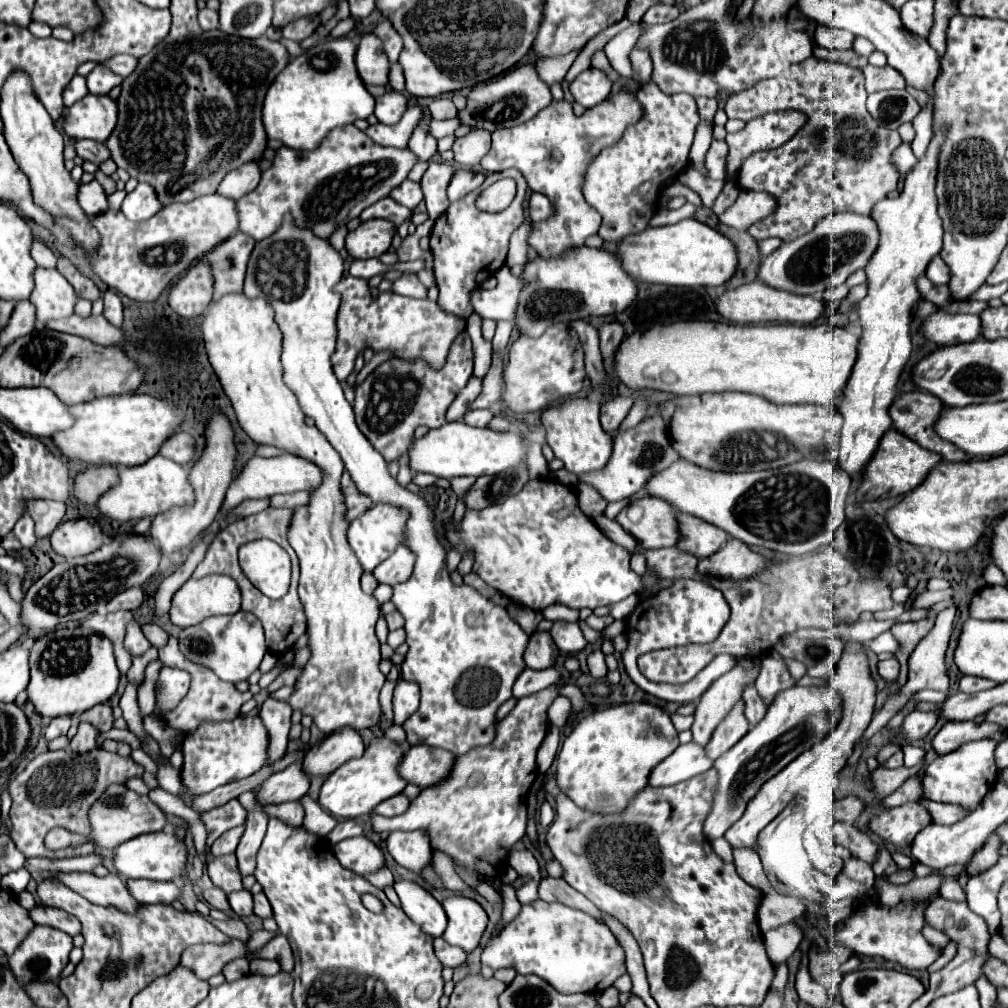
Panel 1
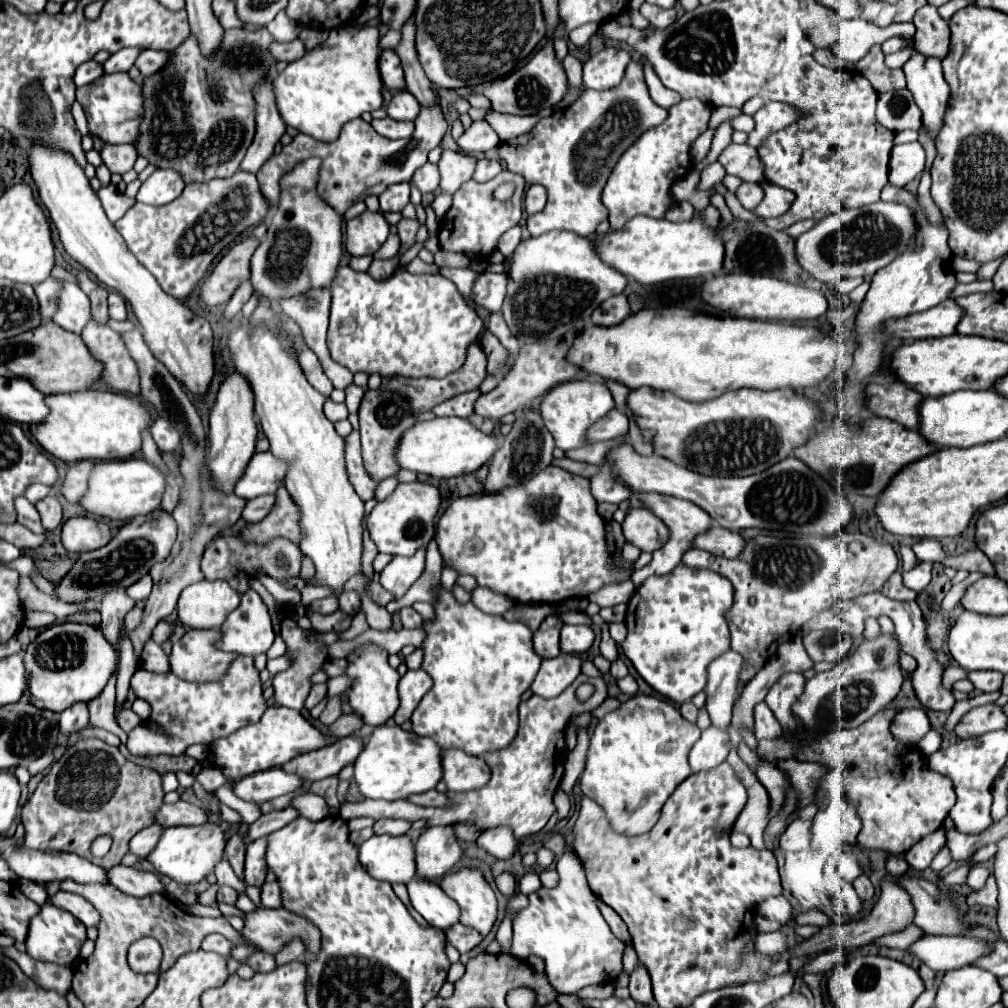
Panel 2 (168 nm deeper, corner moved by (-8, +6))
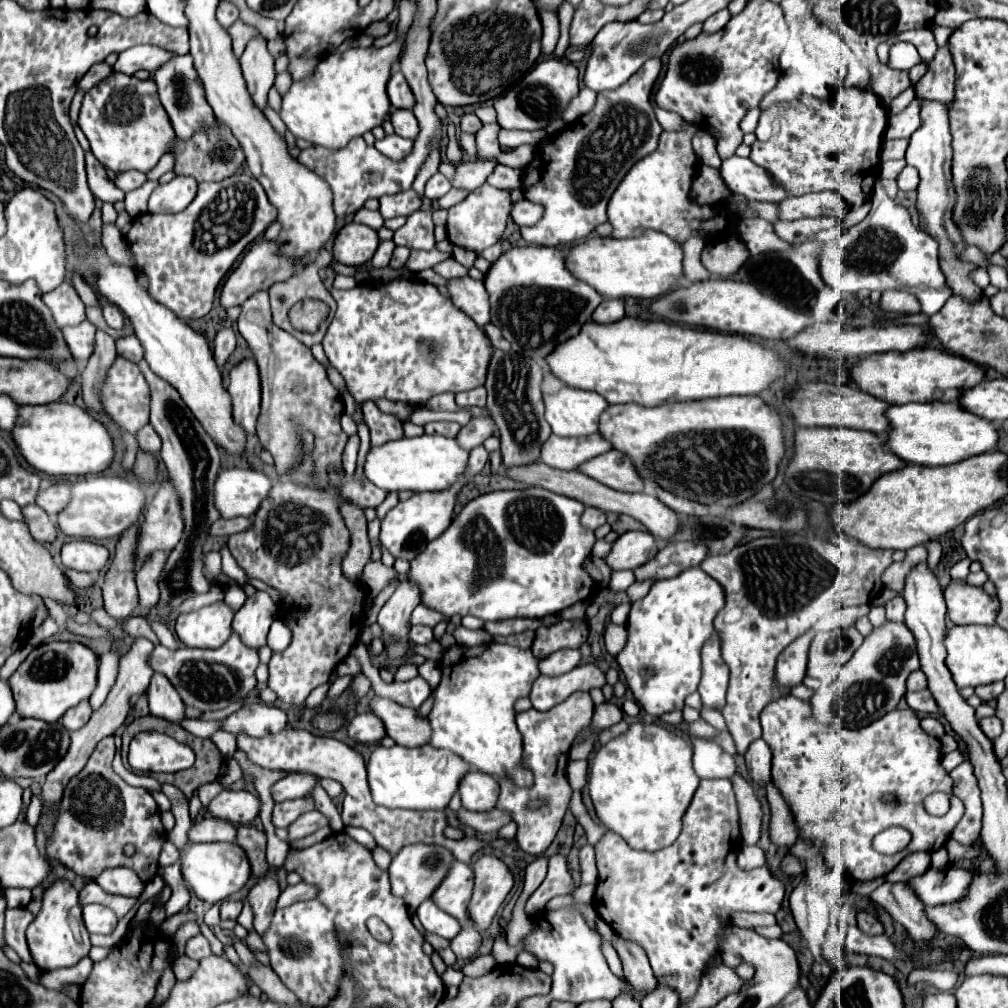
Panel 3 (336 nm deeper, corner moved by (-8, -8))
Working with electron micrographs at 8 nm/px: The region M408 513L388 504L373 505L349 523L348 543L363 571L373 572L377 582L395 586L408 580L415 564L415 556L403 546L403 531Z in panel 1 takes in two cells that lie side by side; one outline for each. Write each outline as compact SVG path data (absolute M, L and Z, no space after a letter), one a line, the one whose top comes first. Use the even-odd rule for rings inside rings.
M388 504L373 505L364 514L349 523L347 531L348 543L356 555L363 571L373 572L378 564L392 555L396 547L404 541L403 531L408 520L408 513Z
M403 544L396 547L395 552L378 564L373 570L377 582L395 586L408 580L415 564L415 556Z

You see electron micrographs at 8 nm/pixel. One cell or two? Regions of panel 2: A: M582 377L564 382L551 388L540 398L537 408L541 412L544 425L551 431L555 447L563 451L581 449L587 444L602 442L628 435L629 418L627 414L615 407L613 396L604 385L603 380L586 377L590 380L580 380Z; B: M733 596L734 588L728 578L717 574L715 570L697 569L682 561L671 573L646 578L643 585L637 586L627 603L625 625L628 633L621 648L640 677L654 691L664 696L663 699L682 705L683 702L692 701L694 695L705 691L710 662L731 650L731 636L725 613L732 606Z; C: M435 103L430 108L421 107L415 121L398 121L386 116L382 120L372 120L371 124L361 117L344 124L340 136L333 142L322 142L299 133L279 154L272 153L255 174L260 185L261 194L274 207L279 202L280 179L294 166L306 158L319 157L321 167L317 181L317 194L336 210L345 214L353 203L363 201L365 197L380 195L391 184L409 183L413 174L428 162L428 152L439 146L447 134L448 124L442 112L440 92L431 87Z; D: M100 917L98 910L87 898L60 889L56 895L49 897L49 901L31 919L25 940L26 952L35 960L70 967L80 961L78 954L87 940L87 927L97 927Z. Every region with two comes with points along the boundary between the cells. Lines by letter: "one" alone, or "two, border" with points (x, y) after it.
A: two, border (615, 407), (605, 413), (586, 432), (586, 438), (589, 441)
B: one
C: two, border (415, 121), (413, 132), (408, 137), (398, 139), (389, 139), (377, 133), (371, 124)
D: two, border (49, 900), (53, 905), (57, 905), (61, 909), (65, 909), (73, 914), (86, 927)

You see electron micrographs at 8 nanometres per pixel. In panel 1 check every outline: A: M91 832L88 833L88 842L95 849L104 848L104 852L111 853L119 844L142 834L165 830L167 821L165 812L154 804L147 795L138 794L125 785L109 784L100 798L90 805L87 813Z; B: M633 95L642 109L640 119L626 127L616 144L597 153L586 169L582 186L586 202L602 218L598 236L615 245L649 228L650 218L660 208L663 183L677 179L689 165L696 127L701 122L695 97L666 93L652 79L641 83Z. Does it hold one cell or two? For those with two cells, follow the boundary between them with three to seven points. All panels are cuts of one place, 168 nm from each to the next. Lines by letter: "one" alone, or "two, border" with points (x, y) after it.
A: one
B: one

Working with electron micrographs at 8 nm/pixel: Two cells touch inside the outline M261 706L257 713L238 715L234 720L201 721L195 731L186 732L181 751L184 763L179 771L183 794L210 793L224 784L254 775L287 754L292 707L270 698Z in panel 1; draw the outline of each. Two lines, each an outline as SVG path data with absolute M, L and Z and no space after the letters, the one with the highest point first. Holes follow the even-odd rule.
M266 698L257 711L268 733L267 759L264 767L269 767L280 760L286 752L289 730L291 729L292 707L285 701Z
M258 713L238 715L229 721L201 721L195 731L186 732L180 773L185 795L200 795L224 784L237 782L263 769L267 759L268 733Z

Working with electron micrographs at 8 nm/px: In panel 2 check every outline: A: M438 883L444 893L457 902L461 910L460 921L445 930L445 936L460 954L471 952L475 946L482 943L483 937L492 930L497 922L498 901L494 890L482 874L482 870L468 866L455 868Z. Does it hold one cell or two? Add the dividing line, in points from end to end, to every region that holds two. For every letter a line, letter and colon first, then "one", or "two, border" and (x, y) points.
A: two, border (459, 922), (475, 929), (482, 937)

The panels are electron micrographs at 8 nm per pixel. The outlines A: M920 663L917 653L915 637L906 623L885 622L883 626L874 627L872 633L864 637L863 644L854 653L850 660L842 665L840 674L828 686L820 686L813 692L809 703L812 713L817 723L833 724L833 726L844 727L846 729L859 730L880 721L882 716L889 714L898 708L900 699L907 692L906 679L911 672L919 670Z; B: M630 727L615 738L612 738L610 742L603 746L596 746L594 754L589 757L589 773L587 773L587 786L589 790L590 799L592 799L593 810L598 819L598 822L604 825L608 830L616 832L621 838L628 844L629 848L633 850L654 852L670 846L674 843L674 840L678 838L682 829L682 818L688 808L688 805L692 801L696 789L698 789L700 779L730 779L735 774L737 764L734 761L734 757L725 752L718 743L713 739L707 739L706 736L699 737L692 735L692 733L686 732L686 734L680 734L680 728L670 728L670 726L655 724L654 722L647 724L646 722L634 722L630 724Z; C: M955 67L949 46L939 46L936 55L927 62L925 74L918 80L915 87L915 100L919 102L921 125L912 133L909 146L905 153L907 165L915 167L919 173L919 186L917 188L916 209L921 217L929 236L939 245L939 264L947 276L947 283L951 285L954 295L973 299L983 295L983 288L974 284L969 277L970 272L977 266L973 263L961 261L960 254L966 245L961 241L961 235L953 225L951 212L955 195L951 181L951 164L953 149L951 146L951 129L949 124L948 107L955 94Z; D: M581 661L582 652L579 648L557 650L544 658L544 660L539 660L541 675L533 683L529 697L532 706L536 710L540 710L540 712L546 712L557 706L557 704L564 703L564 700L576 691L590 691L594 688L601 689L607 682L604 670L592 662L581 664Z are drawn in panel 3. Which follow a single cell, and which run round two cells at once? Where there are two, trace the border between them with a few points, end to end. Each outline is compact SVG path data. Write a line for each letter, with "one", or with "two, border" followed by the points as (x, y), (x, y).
A: one
B: two, border (686, 734), (685, 736), (692, 749), (693, 770), (701, 778)
C: two, border (915, 93), (917, 92), (926, 98), (941, 101), (947, 108)
D: two, border (581, 664), (576, 665), (565, 673), (541, 675)

